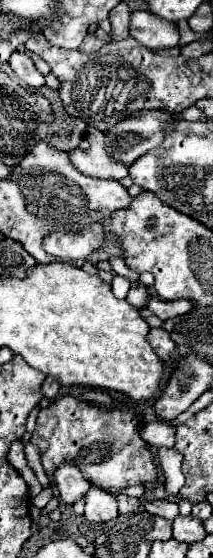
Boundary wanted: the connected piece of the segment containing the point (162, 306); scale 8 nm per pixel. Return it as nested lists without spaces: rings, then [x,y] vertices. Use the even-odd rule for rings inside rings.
[[[152,297],[150,303],[148,303],[148,309],[152,313],[156,313],[162,321],[166,319],[172,319],[172,317],[178,317],[178,315],[184,315],[188,311],[194,309],[194,303],[190,299],[180,299],[180,301],[162,301],[158,297]]]

